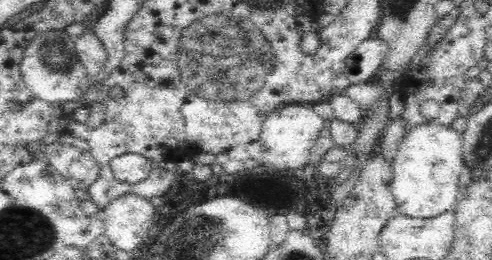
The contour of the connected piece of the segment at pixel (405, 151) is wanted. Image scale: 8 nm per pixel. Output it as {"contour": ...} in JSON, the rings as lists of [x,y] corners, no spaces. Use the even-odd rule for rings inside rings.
{"contour":[[[424,120],[409,127],[392,159],[393,177],[390,189],[400,212],[427,218],[454,209],[462,193],[458,186],[458,177],[465,166],[461,147],[461,134],[448,124]]]}

